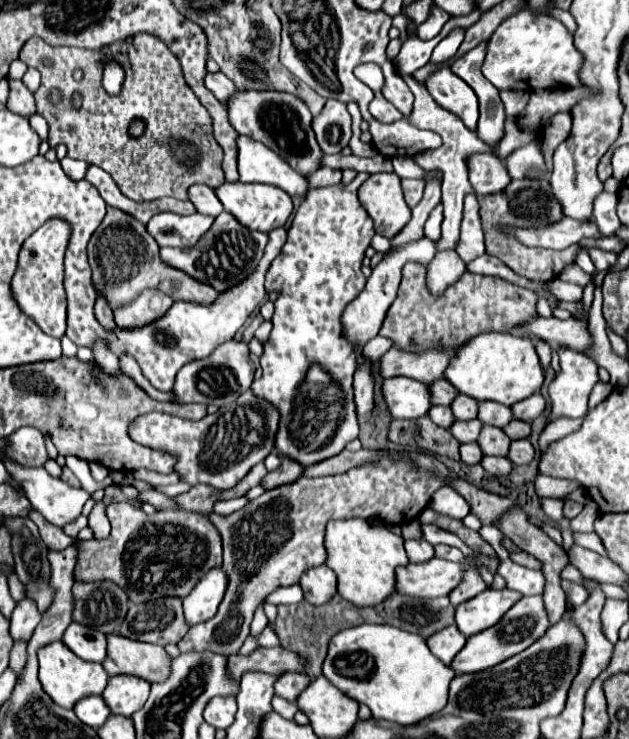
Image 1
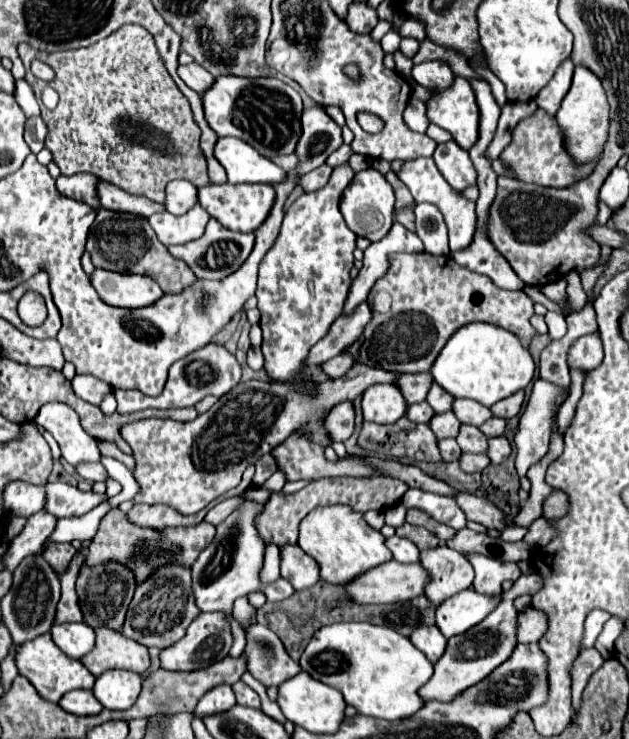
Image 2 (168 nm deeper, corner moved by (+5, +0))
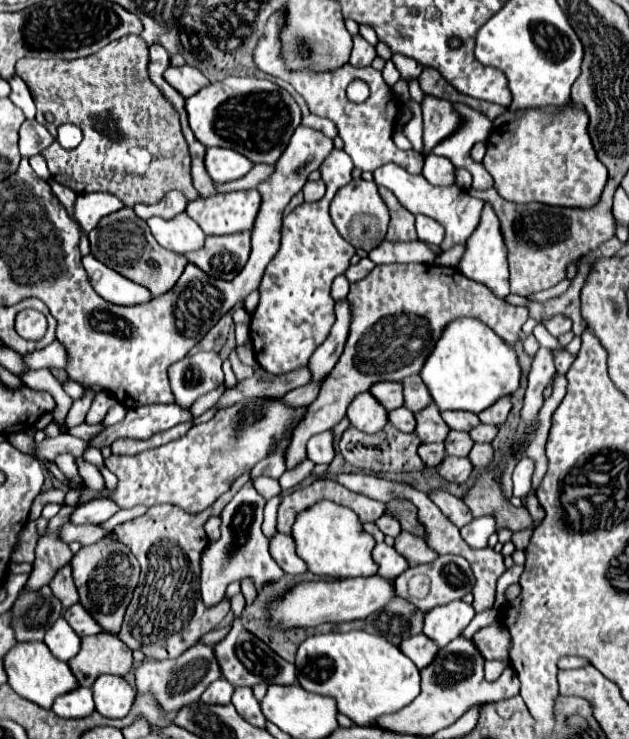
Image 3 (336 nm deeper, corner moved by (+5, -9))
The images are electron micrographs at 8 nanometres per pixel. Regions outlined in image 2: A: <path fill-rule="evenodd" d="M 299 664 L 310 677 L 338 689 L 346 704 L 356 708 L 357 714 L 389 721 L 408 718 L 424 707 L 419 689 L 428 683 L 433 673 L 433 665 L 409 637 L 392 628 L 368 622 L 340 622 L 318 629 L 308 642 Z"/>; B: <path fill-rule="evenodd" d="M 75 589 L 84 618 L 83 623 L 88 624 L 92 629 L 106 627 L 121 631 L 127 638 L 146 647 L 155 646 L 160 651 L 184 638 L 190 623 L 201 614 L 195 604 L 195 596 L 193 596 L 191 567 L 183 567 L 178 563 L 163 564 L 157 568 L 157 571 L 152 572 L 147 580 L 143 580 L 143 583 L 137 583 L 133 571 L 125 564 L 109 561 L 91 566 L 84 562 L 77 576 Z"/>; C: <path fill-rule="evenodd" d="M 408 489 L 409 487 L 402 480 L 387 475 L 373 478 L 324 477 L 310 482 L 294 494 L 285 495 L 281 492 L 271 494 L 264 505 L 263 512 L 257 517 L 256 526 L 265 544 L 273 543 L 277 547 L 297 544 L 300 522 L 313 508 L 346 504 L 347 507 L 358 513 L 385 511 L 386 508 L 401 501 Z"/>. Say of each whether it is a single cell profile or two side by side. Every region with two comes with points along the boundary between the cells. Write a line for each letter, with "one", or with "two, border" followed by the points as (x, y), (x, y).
A: one
B: two, border (137, 583), (128, 604), (121, 630)
C: one

